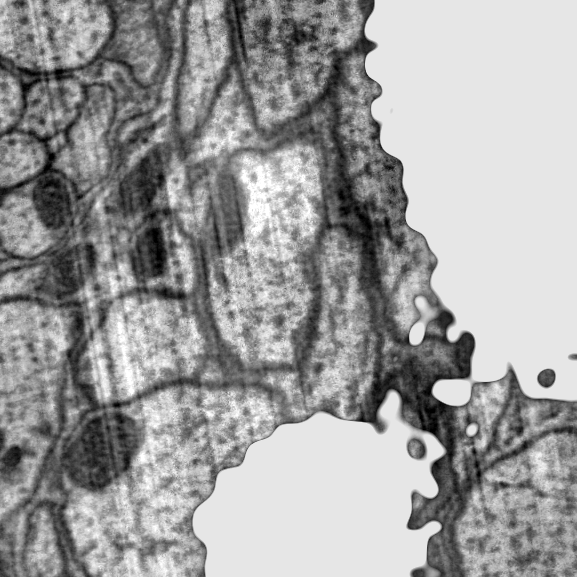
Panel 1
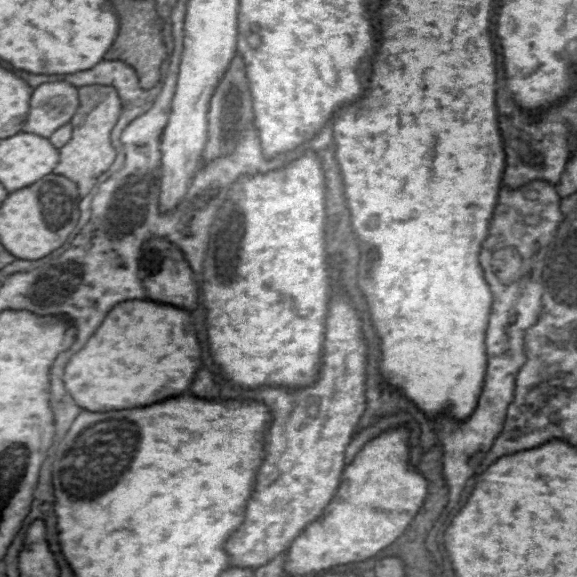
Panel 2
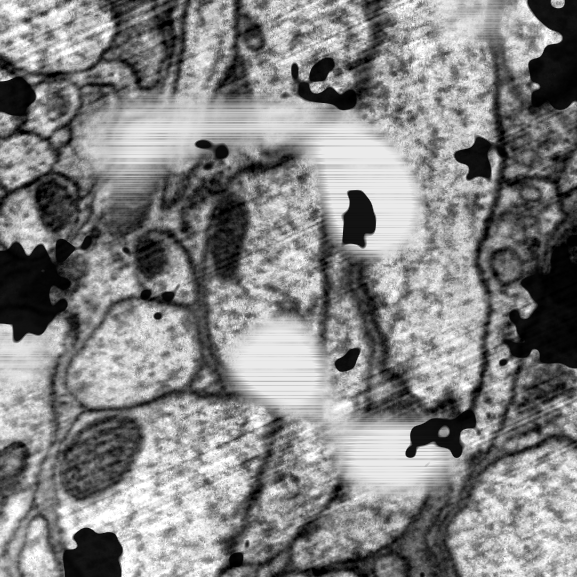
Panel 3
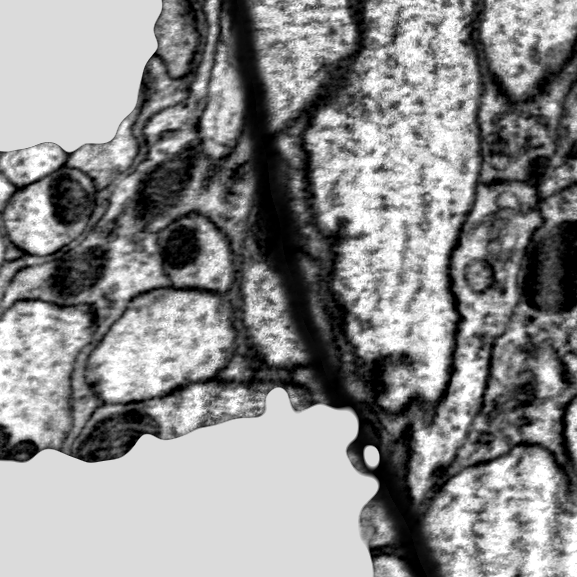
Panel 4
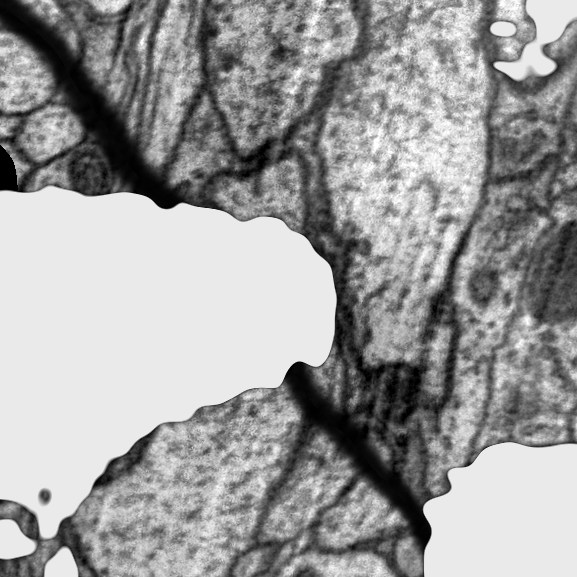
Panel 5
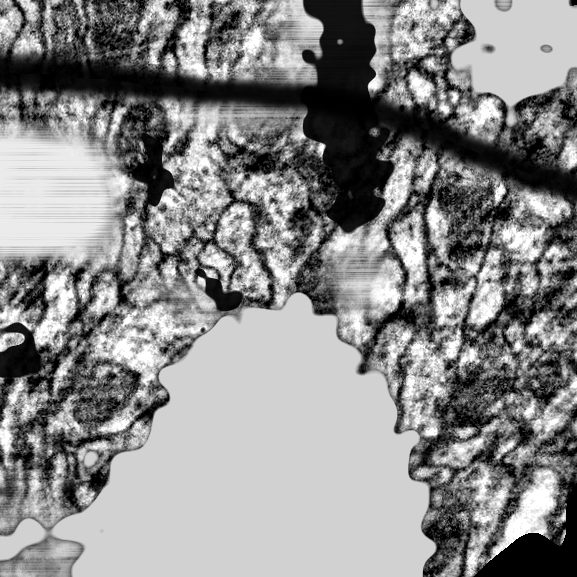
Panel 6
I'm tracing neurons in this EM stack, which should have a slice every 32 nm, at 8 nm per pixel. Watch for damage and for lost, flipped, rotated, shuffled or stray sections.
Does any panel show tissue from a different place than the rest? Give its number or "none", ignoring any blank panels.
6

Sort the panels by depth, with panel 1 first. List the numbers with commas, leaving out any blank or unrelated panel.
1, 5, 4, 3, 2

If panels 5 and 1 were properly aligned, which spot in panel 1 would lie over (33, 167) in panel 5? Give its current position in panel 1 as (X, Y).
(1, 193)

